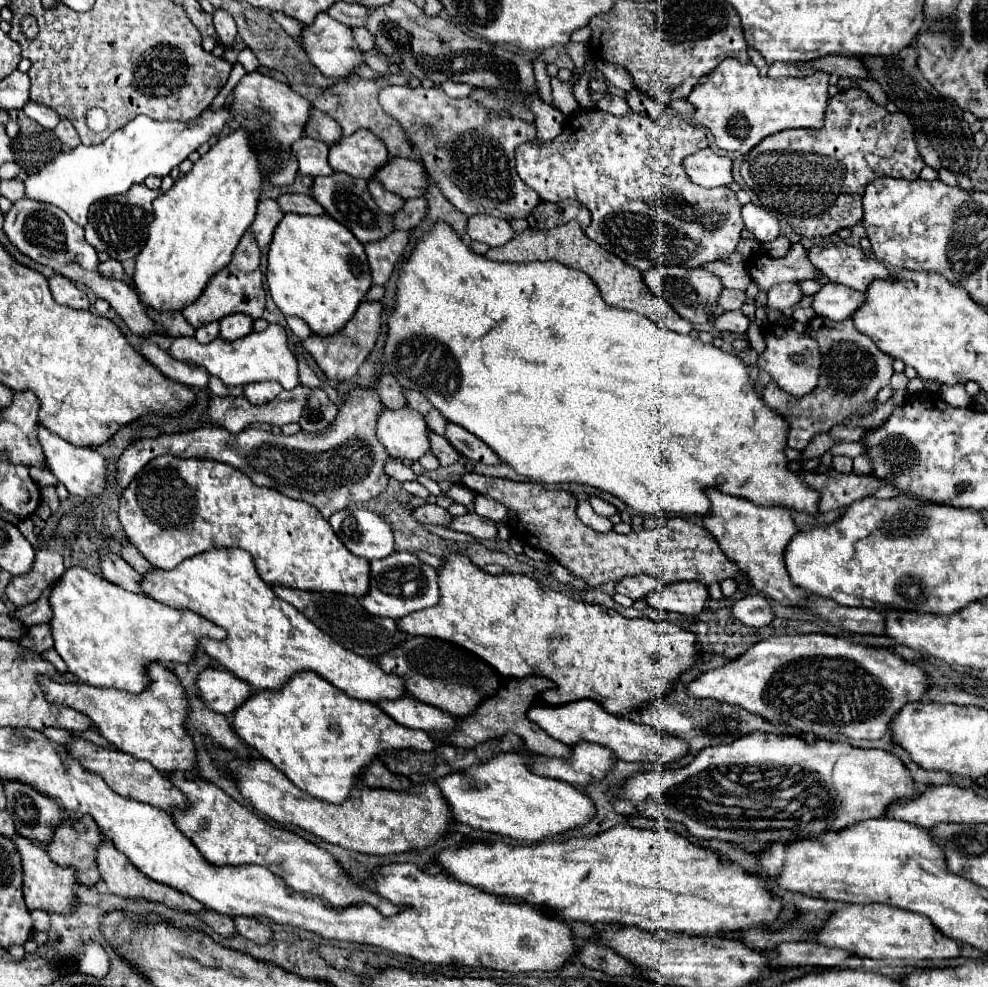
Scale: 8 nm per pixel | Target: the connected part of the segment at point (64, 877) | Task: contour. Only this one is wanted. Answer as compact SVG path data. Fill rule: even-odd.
M13 835L11 837L13 845L17 847L21 855L21 865L23 865L23 897L29 909L43 909L49 913L69 913L73 903L75 903L75 871L71 867L59 867L55 861L49 859L45 849L41 845L35 845L33 841Z

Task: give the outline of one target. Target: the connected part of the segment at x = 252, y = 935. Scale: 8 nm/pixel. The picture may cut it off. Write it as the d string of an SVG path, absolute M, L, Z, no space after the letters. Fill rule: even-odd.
M243 917L243 919L233 919L233 921L235 921L235 929L237 929L237 933L243 935L245 939L249 939L249 941L265 943L265 941L271 939L271 933L273 933L271 927L259 923L255 917L251 917L251 919Z

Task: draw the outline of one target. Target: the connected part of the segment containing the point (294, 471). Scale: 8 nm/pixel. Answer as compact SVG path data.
M288 339L288 346L298 361L300 383L313 388L319 387L329 395L329 399L337 405L339 415L337 419L321 433L305 433L299 431L297 435L273 435L271 431L247 427L237 435L231 435L219 427L201 427L189 433L177 435L161 435L153 439L133 441L117 461L115 469L115 483L117 489L123 491L137 471L145 467L157 455L171 453L179 459L201 457L201 459L215 459L221 463L229 463L231 467L241 469L249 475L257 485L265 485L277 489L279 493L305 501L321 511L325 519L333 513L347 509L351 503L367 503L379 493L385 491L389 477L383 473L383 459L387 459L385 447L375 439L375 419L383 405L379 403L379 395L373 389L349 391L341 395L335 387L322 382L306 362L298 354L297 345Z

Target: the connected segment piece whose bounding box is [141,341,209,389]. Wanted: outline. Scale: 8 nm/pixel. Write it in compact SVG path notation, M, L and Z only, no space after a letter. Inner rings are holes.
M143 341L143 347L141 347L141 353L143 357L147 357L155 367L159 367L159 371L173 379L173 381L179 381L187 387L193 387L193 389L205 389L209 385L209 373L205 367L193 367L193 365L187 365L187 363L175 363L175 359L171 359L163 349L159 349L155 343L145 343Z

